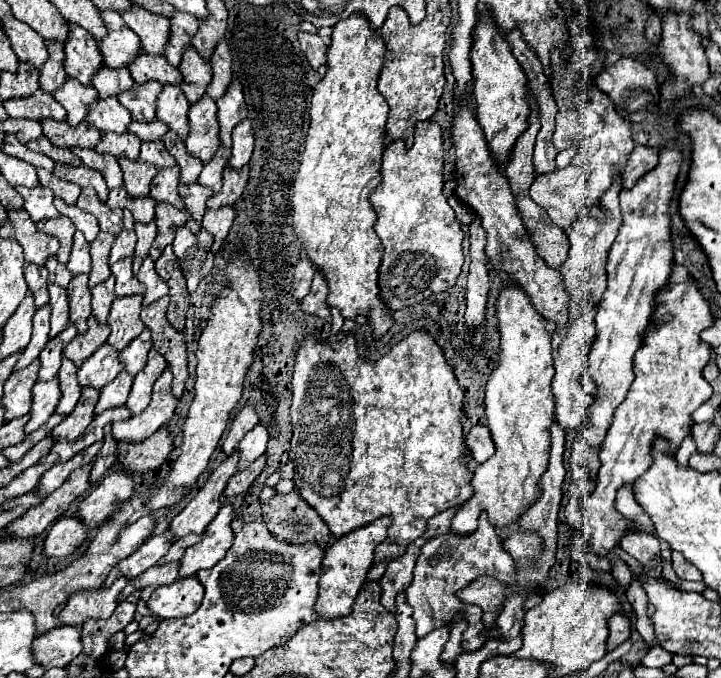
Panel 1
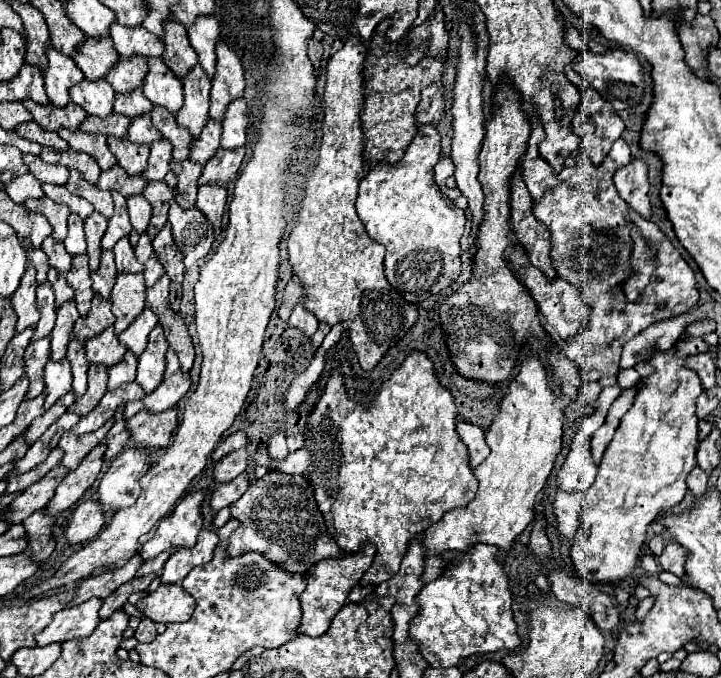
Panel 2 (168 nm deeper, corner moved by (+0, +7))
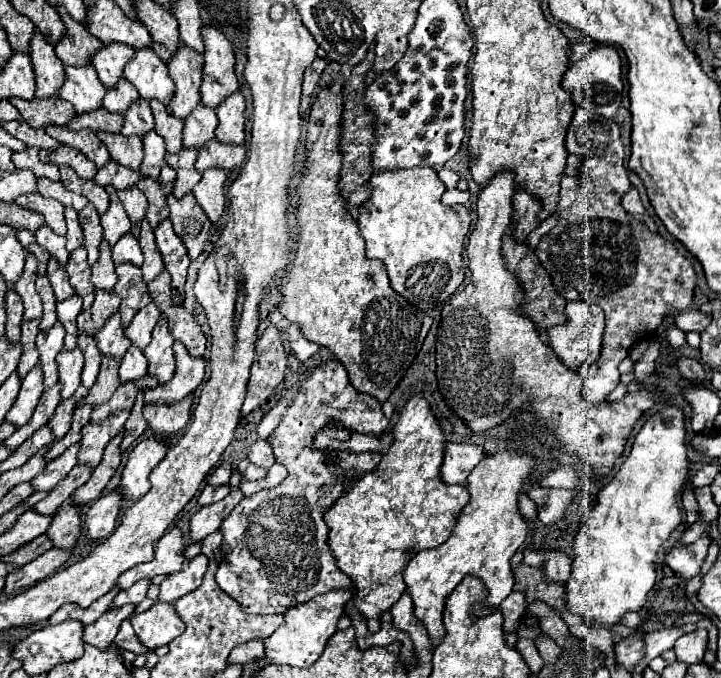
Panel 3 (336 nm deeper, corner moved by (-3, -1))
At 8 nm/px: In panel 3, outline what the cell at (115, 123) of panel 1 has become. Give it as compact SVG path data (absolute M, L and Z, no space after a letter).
M66 67L66 85L58 91L58 97L72 103L76 113L90 113L102 109L106 87L100 83L96 69L90 67Z

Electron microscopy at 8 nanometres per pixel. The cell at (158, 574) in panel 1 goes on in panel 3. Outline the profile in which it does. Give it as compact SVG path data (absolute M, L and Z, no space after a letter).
M122 605L122 607L106 611L98 621L94 621L92 625L84 629L84 641L98 649L106 649L106 645L114 641L120 623L134 613L134 607L136 605Z

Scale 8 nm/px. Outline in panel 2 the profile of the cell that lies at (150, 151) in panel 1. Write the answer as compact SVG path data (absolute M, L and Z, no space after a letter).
M139 115L135 119L131 119L129 129L127 129L127 139L131 143L153 143L157 139L161 139L161 133L151 125L151 117L149 115Z

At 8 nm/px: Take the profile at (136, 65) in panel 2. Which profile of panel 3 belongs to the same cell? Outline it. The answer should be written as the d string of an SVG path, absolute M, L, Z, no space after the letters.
M104 45L94 57L92 57L92 67L98 71L98 77L102 85L108 89L114 89L116 83L124 77L124 67L134 57L134 49L128 45Z

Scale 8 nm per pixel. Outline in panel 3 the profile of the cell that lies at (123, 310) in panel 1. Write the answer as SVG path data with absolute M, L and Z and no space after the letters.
M118 265L116 267L118 283L114 285L114 293L122 299L120 303L120 315L122 315L122 327L128 327L132 317L146 307L152 297L148 295L146 283L142 279L142 273L136 265Z

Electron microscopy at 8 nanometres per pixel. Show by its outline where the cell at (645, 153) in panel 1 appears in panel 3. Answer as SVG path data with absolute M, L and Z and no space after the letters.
M632 187L624 197L622 197L622 207L632 215L632 217L638 217L640 221L646 217L644 213L644 205L642 205L642 201L640 201L640 195L638 195L638 191L636 191L636 187Z

